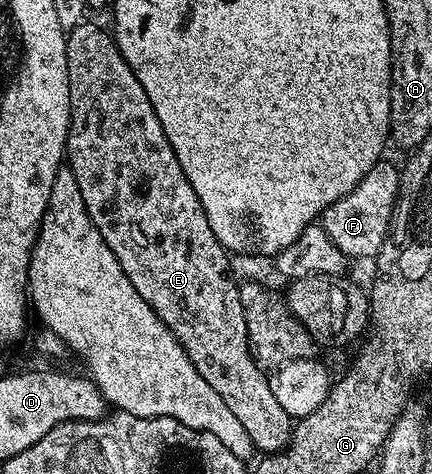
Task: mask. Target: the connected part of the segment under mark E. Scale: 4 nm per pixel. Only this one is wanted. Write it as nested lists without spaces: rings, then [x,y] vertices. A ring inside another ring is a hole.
[[[91,20],[83,21],[80,26],[75,26],[67,34],[67,67],[69,68],[71,123],[67,133],[65,162],[77,180],[77,188],[81,188],[81,200],[85,200],[85,208],[89,212],[97,232],[101,232],[101,236],[105,240],[105,244],[109,244],[113,256],[117,256],[125,276],[129,276],[129,284],[133,284],[133,288],[137,288],[141,300],[145,300],[145,304],[149,304],[149,308],[153,308],[153,312],[157,312],[159,319],[173,332],[173,336],[179,341],[181,348],[189,356],[193,368],[197,368],[197,372],[205,380],[205,384],[209,384],[209,388],[213,388],[213,392],[217,392],[217,396],[221,396],[221,400],[225,400],[225,404],[232,410],[233,416],[237,416],[237,420],[241,420],[241,426],[245,428],[252,447],[256,451],[263,450],[259,452],[264,455],[277,454],[280,450],[286,450],[291,443],[293,419],[289,416],[289,412],[285,412],[285,408],[281,408],[281,404],[277,404],[277,396],[273,396],[271,379],[265,373],[264,367],[259,365],[251,349],[251,344],[247,341],[243,301],[239,295],[240,287],[235,286],[234,280],[231,279],[231,270],[227,267],[228,251],[223,249],[217,236],[213,236],[213,228],[209,228],[209,220],[201,208],[201,200],[197,200],[197,192],[193,192],[193,184],[189,184],[189,180],[185,180],[185,172],[181,172],[181,164],[177,164],[177,156],[161,128],[161,120],[157,120],[157,112],[153,112],[153,104],[149,104],[149,96],[145,96],[145,88],[141,88],[137,76],[133,76],[129,64],[121,56],[114,37],[108,31],[106,34],[97,23],[91,22]]]

